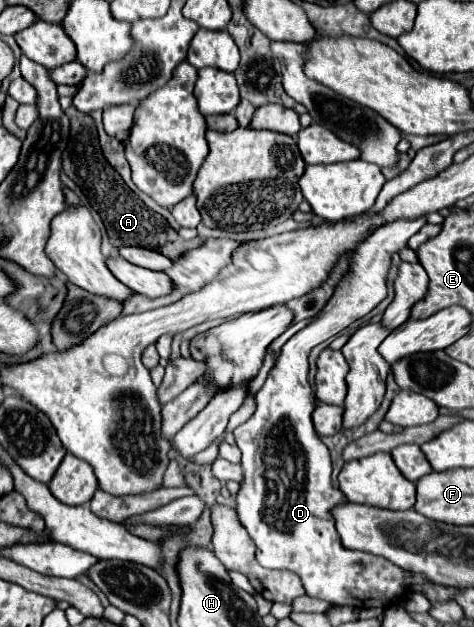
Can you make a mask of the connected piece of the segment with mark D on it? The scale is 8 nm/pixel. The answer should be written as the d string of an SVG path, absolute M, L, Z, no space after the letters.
M424 218L396 220L394 224L378 228L358 246L358 252L352 252L348 276L338 282L332 300L328 300L322 312L280 348L276 366L270 370L264 386L254 394L254 414L234 430L244 468L244 484L236 496L238 514L256 544L256 560L268 570L298 574L308 596L336 606L352 606L358 610L386 608L398 604L404 592L418 584L424 586L428 600L452 600L458 590L432 584L424 576L406 572L386 558L342 546L332 520L332 506L346 502L346 496L332 486L330 452L312 424L316 396L308 384L310 350L366 316L386 298L386 276L392 254L406 248L408 238L424 224Z

